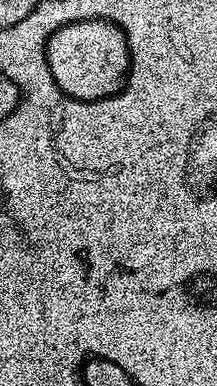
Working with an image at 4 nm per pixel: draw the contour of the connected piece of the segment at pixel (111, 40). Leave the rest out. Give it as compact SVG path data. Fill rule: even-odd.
M80 20L59 25L47 42L47 64L55 84L80 101L104 100L124 88L131 71L129 44L119 25L108 20Z

